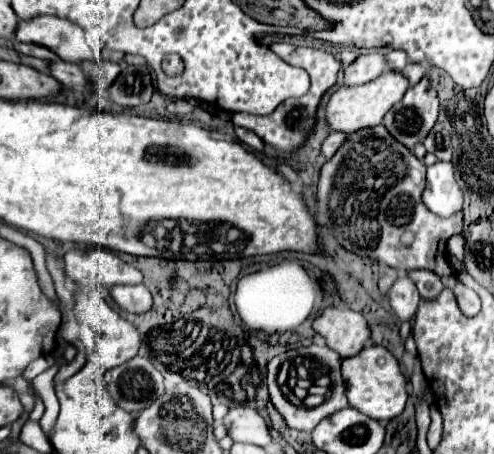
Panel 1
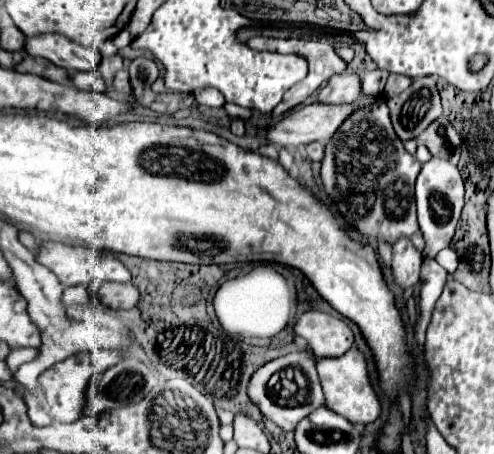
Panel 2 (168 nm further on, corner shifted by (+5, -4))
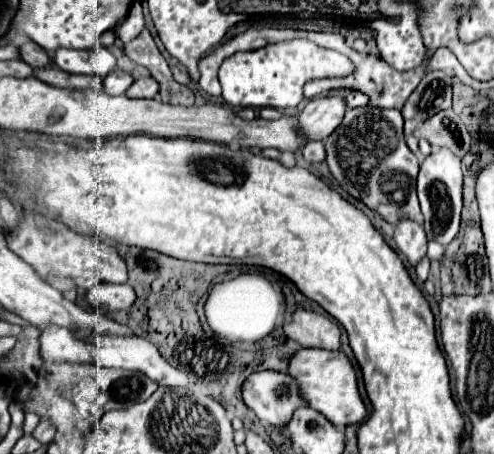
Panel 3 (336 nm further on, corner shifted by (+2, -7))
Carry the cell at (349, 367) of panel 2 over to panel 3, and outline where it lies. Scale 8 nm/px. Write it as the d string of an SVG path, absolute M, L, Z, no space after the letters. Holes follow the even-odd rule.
M311 347L299 349L289 357L287 373L297 381L299 395L303 395L307 405L315 407L315 411L321 411L321 415L335 423L335 427L347 427L365 419L367 409L357 391L357 375L343 351L323 351Z

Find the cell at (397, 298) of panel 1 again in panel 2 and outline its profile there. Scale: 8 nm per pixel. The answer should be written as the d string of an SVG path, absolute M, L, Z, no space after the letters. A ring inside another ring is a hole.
M408 238L398 240L392 248L394 248L392 274L394 274L396 286L400 290L416 286L418 284L418 274L420 274L420 264L424 260L422 252L418 252Z

